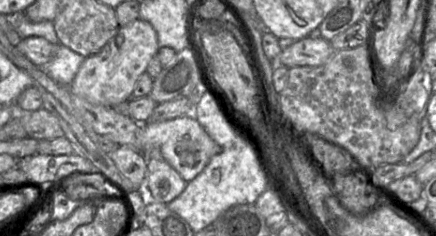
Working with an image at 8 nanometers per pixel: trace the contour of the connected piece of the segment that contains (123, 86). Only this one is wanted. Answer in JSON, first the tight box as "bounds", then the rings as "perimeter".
{"bounds":[70,19,160,107],"perimeter":[[[141,19],[120,27],[117,33],[96,54],[85,57],[75,78],[70,84],[70,92],[90,103],[114,107],[129,101],[139,77],[160,49],[153,26]]]}

